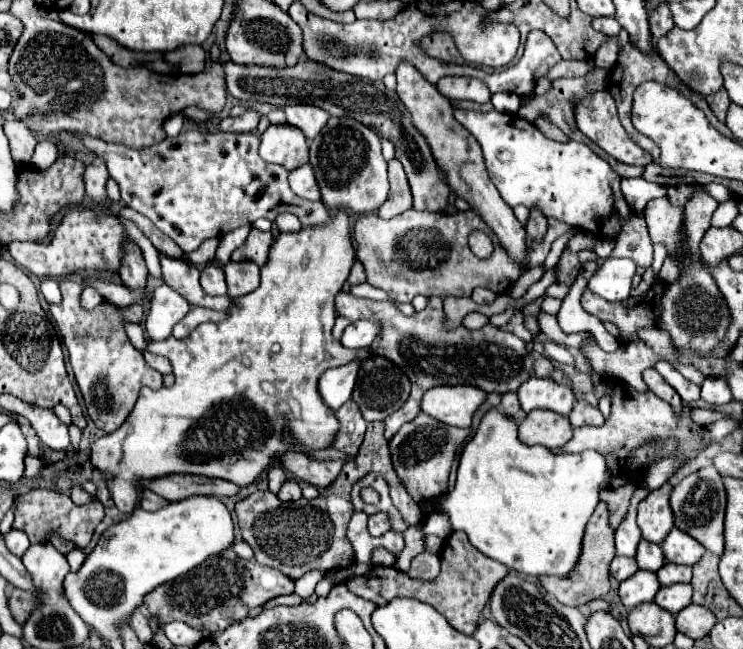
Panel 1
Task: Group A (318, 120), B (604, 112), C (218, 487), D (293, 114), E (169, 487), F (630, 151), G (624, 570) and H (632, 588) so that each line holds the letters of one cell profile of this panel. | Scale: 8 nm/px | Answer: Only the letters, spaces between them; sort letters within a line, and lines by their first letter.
A D
B F
C E
G
H

